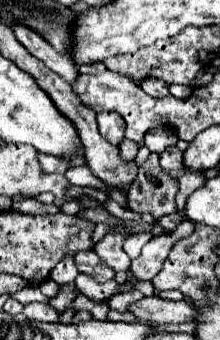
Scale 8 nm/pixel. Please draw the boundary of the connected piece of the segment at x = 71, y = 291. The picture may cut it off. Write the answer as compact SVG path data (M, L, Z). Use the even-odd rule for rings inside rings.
M66 284L66 286L60 286L60 292L56 294L56 298L50 300L50 306L56 308L60 314L70 308L70 302L76 298L76 286L74 284Z

